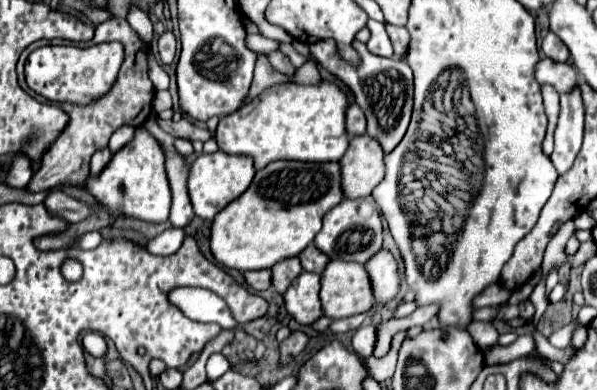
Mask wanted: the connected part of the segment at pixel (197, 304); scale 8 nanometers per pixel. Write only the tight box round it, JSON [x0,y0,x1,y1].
[169,287,237,329]

